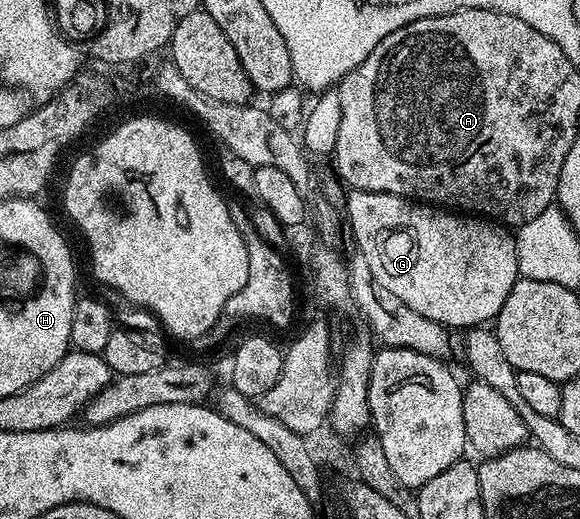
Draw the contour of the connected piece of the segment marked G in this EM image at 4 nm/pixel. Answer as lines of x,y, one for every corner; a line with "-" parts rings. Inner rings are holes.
352,190
347,194
349,195
347,227
348,224
352,227
352,236
356,239
357,246
360,247
357,248
359,255
366,258
366,266
370,266
372,278
382,286
382,290
390,290
390,294
395,294
401,302
406,302
406,306
410,306
410,310
414,310
417,314
422,314
425,318
430,318
434,322
443,324
449,330
455,330
455,328
467,330
495,321
496,315
502,310
502,302
506,302
506,294
510,294
514,282
521,279
518,270
518,258
516,257
516,238
505,225
494,220
481,218
475,214
461,214
456,210
445,210
439,206
407,200
404,196
395,196
385,192

